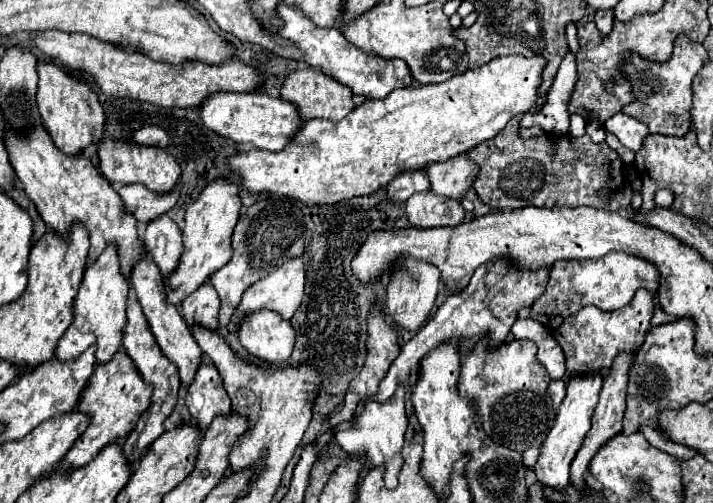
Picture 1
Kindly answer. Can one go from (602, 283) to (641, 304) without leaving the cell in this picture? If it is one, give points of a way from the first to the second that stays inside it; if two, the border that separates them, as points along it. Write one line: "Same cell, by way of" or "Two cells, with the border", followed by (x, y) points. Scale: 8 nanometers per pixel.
Two cells, with the border (576, 313), (587, 306), (597, 307), (605, 312), (623, 309), (632, 301), (638, 289), (641, 288), (647, 289), (655, 296)

